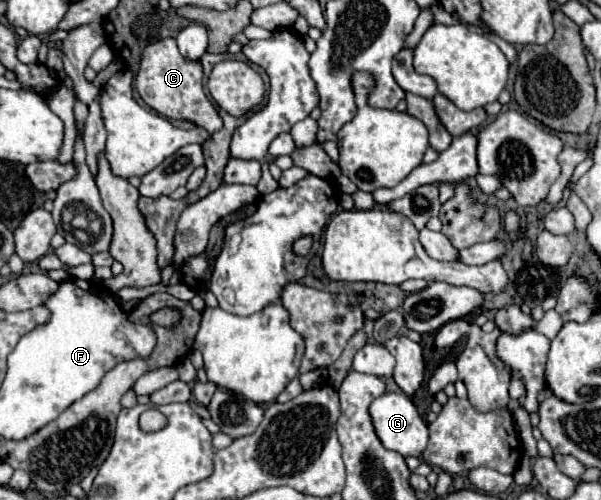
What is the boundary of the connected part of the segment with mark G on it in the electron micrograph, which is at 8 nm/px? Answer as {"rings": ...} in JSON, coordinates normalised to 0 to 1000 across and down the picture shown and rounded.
{"rings":[[[641,784],[637,792],[631,792],[617,804],[614,824],[617,824],[617,836],[621,836],[624,864],[627,864],[631,880],[637,884],[637,892],[644,900],[657,900],[671,912],[700,912],[700,904],[707,900],[707,892],[714,884],[710,848],[704,844],[694,816],[687,812],[687,804],[674,788]]]}

